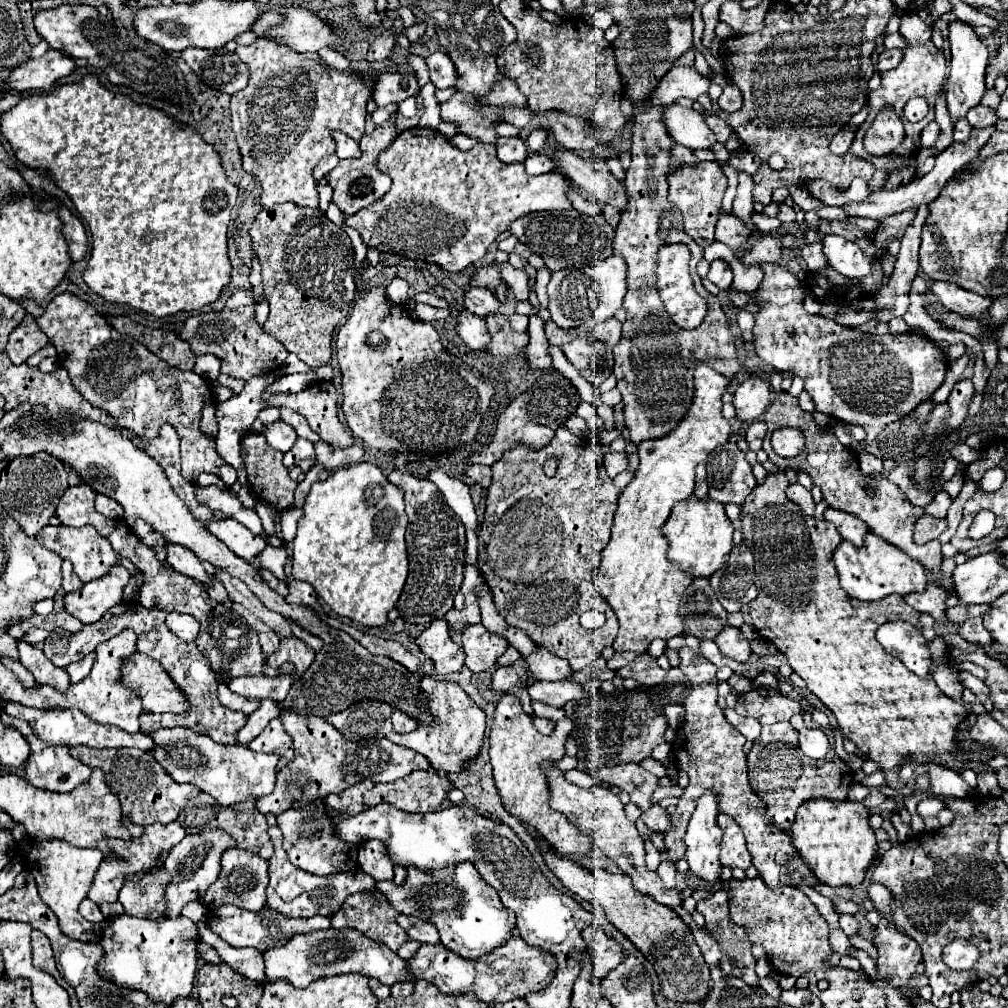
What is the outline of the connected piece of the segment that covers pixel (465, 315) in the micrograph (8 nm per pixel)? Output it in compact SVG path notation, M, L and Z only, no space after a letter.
M464 310L458 316L458 326L456 326L460 338L472 348L472 350L486 350L488 346L488 328L484 318L472 316L472 312Z

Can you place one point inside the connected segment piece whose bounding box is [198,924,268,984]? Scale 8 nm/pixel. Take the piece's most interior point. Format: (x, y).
(247, 961)

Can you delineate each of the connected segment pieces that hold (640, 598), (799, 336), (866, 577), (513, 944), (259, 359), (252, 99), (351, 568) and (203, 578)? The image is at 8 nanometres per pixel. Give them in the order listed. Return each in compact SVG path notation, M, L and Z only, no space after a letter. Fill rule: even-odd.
M698 362L694 366L694 398L692 406L686 412L686 416L676 424L668 436L662 436L660 440L644 440L644 444L638 446L638 456L640 456L640 466L632 478L632 482L622 490L618 508L614 514L614 524L612 524L612 538L608 546L602 552L602 564L596 572L596 584L602 592L602 596L608 600L612 606L620 630L614 640L614 650L616 652L632 652L632 654L644 654L654 638L672 638L684 632L682 620L678 618L678 606L684 590L692 582L692 576L676 568L668 558L668 542L660 532L660 526L668 520L674 504L686 500L694 492L694 470L698 464L706 462L706 456L718 446L730 440L730 422L722 416L722 394L728 390L730 378L724 378L724 374L716 372L714 368Z
M760 264L764 270L764 278L758 290L752 294L752 300L758 304L758 312L754 312L754 348L764 364L774 366L776 370L788 376L800 376L804 380L804 390L812 396L818 412L838 418L842 422L860 424L866 432L864 446L876 440L876 436L884 430L886 424L900 420L910 410L914 410L920 402L930 398L936 388L944 380L944 372L948 360L944 352L926 336L916 334L864 334L846 326L840 326L834 320L824 316L810 316L804 308L804 290L798 284L798 278L782 266Z
M868 532L864 538L864 546L856 548L848 542L842 542L834 550L834 564L840 576L840 586L848 592L848 596L856 600L882 600L890 594L906 596L912 592L924 592L928 584L926 570L920 562L912 560L904 552L900 552L896 546L884 542L876 534Z
M514 936L504 946L472 960L460 958L450 948L444 948L444 944L422 944L416 958L408 960L408 968L414 978L432 982L440 988L440 992L472 994L484 1002L508 1002L546 988L554 976L556 960L548 952L532 948L520 936Z
M236 290L236 294L228 298L224 310L188 318L180 338L186 340L196 354L218 356L222 360L222 372L228 376L248 380L252 376L274 372L282 368L288 352L274 336L268 336L268 332L264 332L264 328L256 322L254 308L256 302L252 298L252 290Z
M258 38L250 46L238 46L236 54L250 66L250 80L242 92L232 96L232 130L236 134L236 144L240 146L244 170L254 174L262 184L262 206L272 208L274 204L282 202L296 202L300 206L318 208L318 190L312 172L322 156L334 154L334 130L340 130L354 140L364 136L366 104L374 96L376 74L340 72L326 66L318 53L303 55L294 52L286 44L276 44L276 40L268 38Z
M370 462L352 464L332 472L324 482L312 484L304 518L298 520L298 532L292 542L292 576L312 584L316 594L340 616L356 620L362 626L384 626L388 612L398 602L408 576L408 556L404 532L408 516L404 512L404 492L388 484L382 470Z
M164 544L164 550L168 552L166 554L166 562L180 574L186 574L198 582L210 582L210 576L206 574L206 570L202 568L200 560L194 556L194 552L190 552L188 548L184 546L178 546L178 544Z

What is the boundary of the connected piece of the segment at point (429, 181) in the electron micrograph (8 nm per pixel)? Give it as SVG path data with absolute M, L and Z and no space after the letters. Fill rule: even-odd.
M410 128L378 156L378 170L392 178L392 188L382 200L362 208L346 218L346 224L360 232L366 246L376 246L380 252L396 252L406 258L418 258L438 264L450 272L460 272L480 260L496 236L510 228L510 222L538 210L568 210L572 208L568 192L572 182L560 172L540 176L526 174L522 162L504 164L496 158L494 144L476 144L472 150L458 150L444 134L432 128Z

